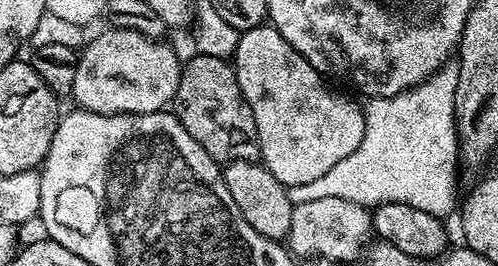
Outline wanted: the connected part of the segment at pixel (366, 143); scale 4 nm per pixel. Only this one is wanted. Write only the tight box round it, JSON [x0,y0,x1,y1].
[287,62,461,218]

